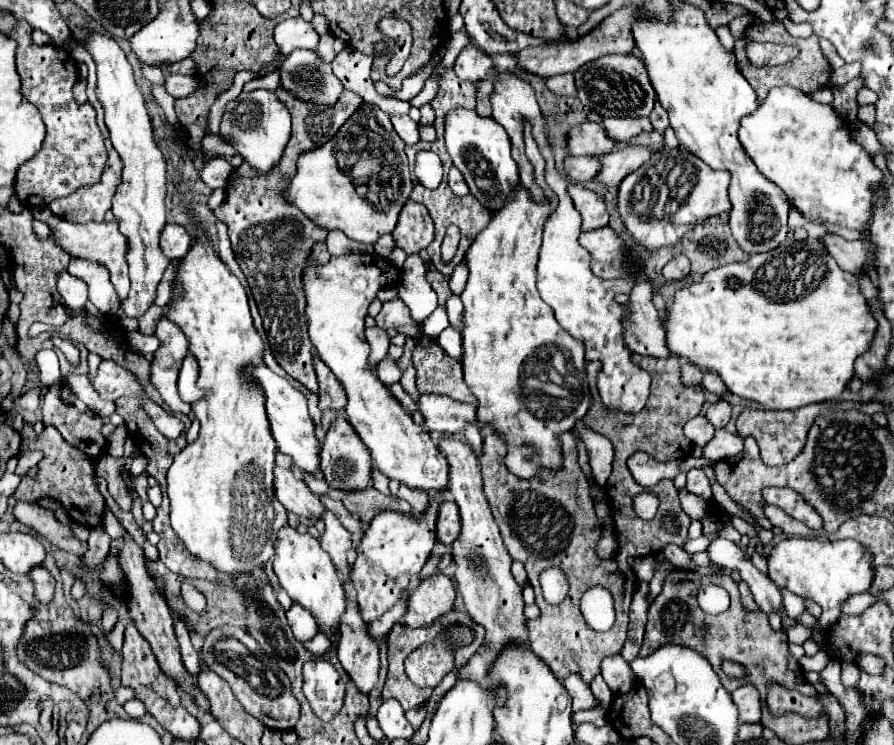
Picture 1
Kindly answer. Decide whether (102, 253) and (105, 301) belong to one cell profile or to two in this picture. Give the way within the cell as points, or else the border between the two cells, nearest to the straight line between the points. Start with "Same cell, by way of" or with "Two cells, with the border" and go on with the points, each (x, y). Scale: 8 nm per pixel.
Two cells, with the border (71, 256), (81, 257), (88, 259), (88, 261), (105, 265), (105, 268), (109, 271), (110, 281), (117, 291), (119, 302), (121, 302)

